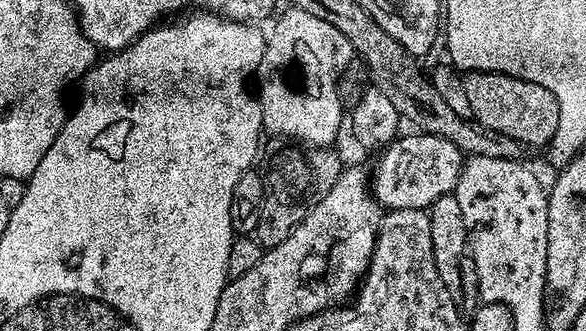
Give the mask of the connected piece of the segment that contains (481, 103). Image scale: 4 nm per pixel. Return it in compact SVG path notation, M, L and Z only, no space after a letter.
M467 71L462 84L472 108L472 117L494 132L512 137L523 146L547 146L560 121L556 95L536 81L502 74L499 71Z

